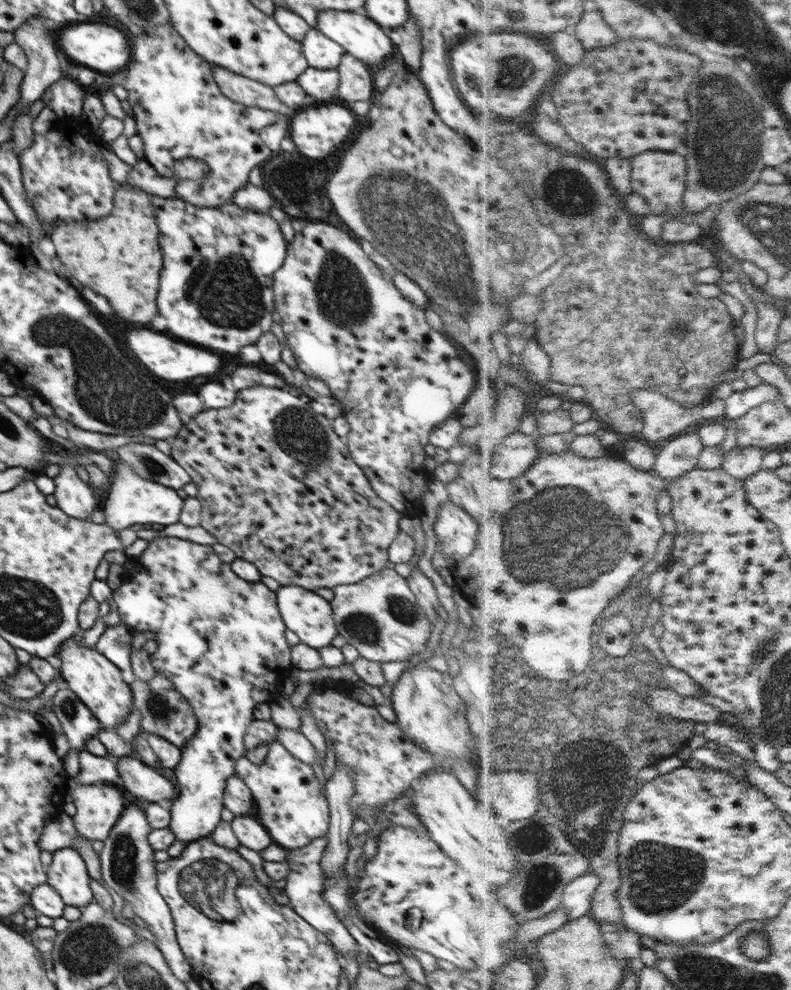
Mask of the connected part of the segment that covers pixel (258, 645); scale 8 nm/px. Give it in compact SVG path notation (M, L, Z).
M156 537L148 543L148 547L133 559L136 563L134 577L128 582L120 584L114 591L113 607L115 607L120 615L121 622L127 624L135 632L155 632L158 648L154 654L150 656L150 663L156 672L164 673L164 675L172 681L172 685L177 692L192 706L194 715L197 717L197 734L192 736L191 740L181 750L180 763L174 768L176 782L180 786L178 796L169 805L171 813L171 822L169 830L176 836L176 840L184 843L194 843L195 840L208 838L212 832L215 832L217 825L222 821L221 810L223 809L223 794L226 786L226 780L235 774L235 766L242 758L245 758L245 747L243 738L255 720L253 716L254 708L258 704L267 703L274 698L274 694L280 689L282 682L289 677L293 664L291 662L291 646L286 642L284 630L286 625L279 613L277 605L277 596L273 590L270 590L261 580L249 583L236 576L230 568L230 564L224 563L216 553L212 546L196 544L190 540L183 540L176 537Z

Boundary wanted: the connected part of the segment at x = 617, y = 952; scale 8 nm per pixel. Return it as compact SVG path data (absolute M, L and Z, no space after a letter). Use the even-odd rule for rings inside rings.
M612 922L602 923L602 932L606 938L606 944L612 950L612 956L618 960L633 959L642 956L644 946L640 942L640 934L630 930L624 924L612 924Z

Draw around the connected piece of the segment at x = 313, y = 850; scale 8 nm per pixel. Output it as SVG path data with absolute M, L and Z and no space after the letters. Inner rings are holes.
M326 836L317 839L316 842L312 842L303 848L288 849L284 863L290 867L290 874L284 878L286 879L286 885L283 890L288 895L289 906L296 914L300 915L314 928L324 933L328 937L328 940L332 942L333 946L346 959L348 955L352 955L356 961L358 953L362 949L360 944L354 940L354 936L348 932L345 924L338 920L338 916L334 914L334 908L322 896L322 891L324 891L324 872L320 862L325 848Z

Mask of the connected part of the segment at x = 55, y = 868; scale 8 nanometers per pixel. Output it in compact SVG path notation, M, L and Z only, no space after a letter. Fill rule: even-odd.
M61 848L54 851L52 863L47 867L47 883L58 892L65 905L84 906L93 900L90 889L90 876L86 868L85 859L73 848Z

